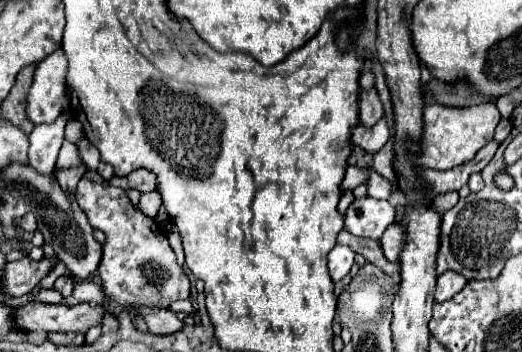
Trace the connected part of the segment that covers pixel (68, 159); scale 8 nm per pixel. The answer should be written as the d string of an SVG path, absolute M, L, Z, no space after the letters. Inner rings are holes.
M69 141L63 143L61 151L59 151L59 159L57 159L57 165L55 165L55 173L53 177L57 177L57 171L59 169L73 169L73 167L85 167L79 153L77 153L77 147Z

